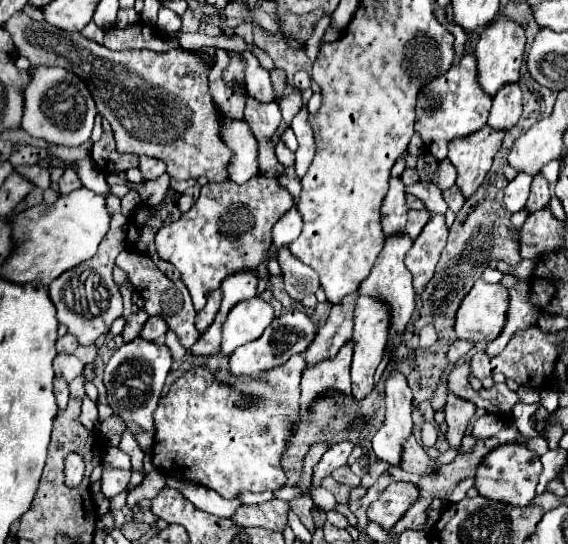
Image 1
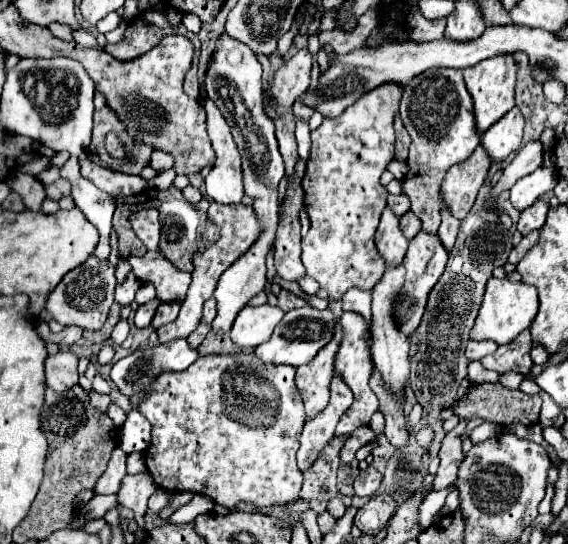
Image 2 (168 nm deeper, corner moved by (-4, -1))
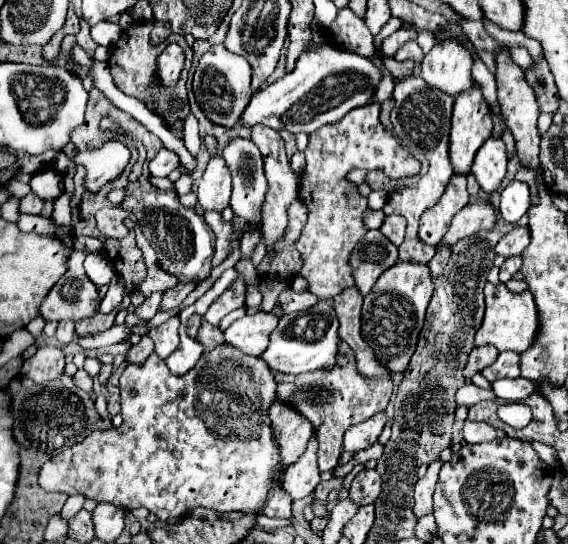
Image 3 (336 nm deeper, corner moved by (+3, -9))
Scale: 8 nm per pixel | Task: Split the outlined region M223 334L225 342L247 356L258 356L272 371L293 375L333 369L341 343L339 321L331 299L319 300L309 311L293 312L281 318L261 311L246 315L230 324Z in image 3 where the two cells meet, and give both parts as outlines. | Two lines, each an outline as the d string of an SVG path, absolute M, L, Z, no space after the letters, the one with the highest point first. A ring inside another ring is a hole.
M319 300L309 311L293 312L279 318L270 335L268 349L259 356L272 371L283 374L302 374L316 370L333 369L340 348L339 321L334 305L329 300Z
M256 312L235 320L225 330L225 342L247 356L260 356L268 349L270 335L278 325L279 317L272 312Z

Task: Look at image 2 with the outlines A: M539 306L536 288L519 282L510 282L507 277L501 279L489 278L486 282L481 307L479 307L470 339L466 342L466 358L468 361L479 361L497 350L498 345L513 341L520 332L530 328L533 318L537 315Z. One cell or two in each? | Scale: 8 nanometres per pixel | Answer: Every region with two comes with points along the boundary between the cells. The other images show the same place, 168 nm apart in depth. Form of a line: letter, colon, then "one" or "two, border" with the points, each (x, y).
A: two, border (470, 339), (492, 340), (497, 345)

